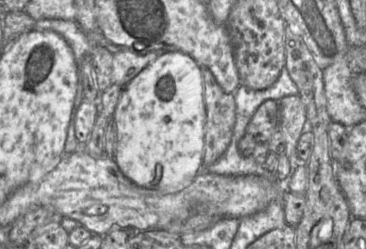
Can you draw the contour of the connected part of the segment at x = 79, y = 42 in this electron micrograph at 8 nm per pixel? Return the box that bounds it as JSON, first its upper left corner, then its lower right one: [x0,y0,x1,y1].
[32,19,92,65]

